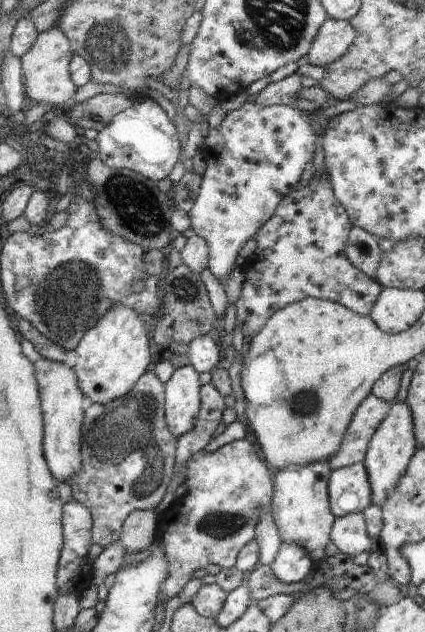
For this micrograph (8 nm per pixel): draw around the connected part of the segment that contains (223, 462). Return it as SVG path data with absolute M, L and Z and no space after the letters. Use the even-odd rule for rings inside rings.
M238 439L231 443L228 443L220 448L218 448L214 452L206 452L200 450L193 454L186 461L186 478L182 484L187 486L186 493L179 498L180 506L178 506L178 510L175 511L175 516L173 520L170 520L168 524L166 524L165 530L160 530L158 534L158 540L156 540L156 544L164 546L166 548L166 556L168 556L168 562L170 562L170 576L168 576L168 580L165 580L164 586L162 586L162 590L160 590L160 602L163 604L164 608L167 606L168 601L171 598L180 596L180 592L182 592L182 588L184 586L180 586L180 582L186 582L188 580L188 576L192 574L192 570L198 570L198 568L205 568L206 564L216 564L216 566L220 566L220 568L232 568L235 567L236 564L236 555L248 542L252 542L255 540L255 526L260 522L260 516L258 516L258 510L262 508L264 512L268 512L268 514L272 514L272 508L270 508L270 504L272 504L272 494L274 494L274 485L273 485L273 472L267 465L267 462L262 457L259 448L255 444L254 441L250 442L247 439Z

